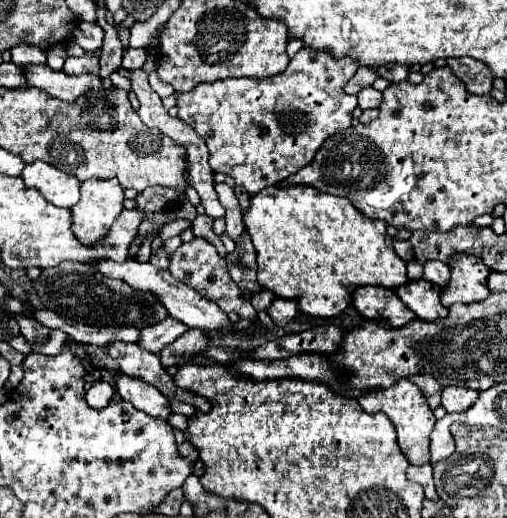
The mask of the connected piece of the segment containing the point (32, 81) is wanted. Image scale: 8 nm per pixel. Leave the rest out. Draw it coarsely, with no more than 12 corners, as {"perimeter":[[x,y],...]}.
{"perimeter":[[26,65],[28,85],[64,101],[100,89],[98,75],[70,77],[48,65]]}

